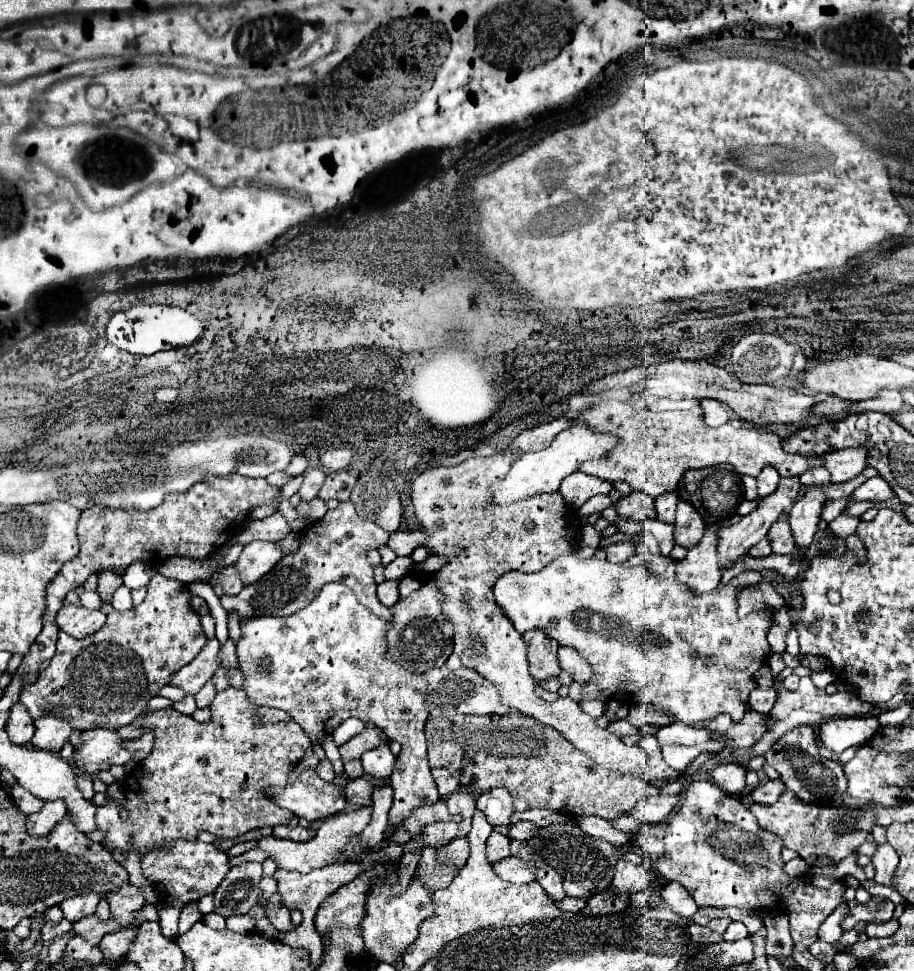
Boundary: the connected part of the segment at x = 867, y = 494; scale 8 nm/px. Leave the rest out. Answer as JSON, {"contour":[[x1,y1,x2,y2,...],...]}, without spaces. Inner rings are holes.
{"contour":[[874,476,874,478,868,478,854,494,852,498,856,502,860,500,888,500,888,498,894,498,894,490,890,488,890,484,886,484,886,480,882,480,882,476]]}

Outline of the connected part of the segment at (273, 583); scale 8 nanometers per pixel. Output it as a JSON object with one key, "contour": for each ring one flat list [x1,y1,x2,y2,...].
{"contour":[[340,502,338,508,328,510,322,520,316,520,312,526,304,526,300,546,294,554,284,556,262,580,244,586,238,596,222,596,222,606,226,610,236,610,240,618,292,616,294,612,306,608,324,584,342,582,354,590,372,614,382,620,390,620,390,610,376,598,374,568,368,564,368,550,386,546,388,536,390,534,386,530,362,520,352,502]]}

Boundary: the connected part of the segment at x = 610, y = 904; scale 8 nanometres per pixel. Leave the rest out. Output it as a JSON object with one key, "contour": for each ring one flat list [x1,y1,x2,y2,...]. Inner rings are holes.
{"contour":[[612,890,594,894,588,904,582,908,582,916,606,916,606,914,616,914,628,906,630,896,616,896]]}

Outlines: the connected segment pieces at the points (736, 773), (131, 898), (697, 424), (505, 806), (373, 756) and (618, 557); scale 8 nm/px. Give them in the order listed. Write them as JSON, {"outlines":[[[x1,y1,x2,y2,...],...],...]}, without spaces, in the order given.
{"outlines":[[[736,762,720,764,712,772,712,782,718,784,718,788,722,788,730,796,738,796,746,788,744,778,746,778,746,766,736,764]],[[124,884,118,892,106,896,106,900,110,904,110,914,116,922,136,928,136,912,144,906,144,896,136,886]],[[604,400,598,406,582,412,580,420,598,432,612,432,620,438,612,452,600,460,582,464,580,470,608,482,624,480,634,490,644,492,650,498,676,490,684,472,692,468,732,464,738,474,748,476,758,476,764,466,774,466,780,476,796,476,806,472,808,458,782,452,782,438,778,434,760,432,754,428,734,428,730,424,712,428,704,420,702,406,676,412,652,412,636,410,628,402]],[[492,788,478,796,476,808,484,812,490,824,510,824,512,810,512,796,504,788]],[[382,744,382,746,362,754,364,772,370,774,372,778,378,778,378,780,388,778,394,770,394,764,396,764,396,756,390,752,388,744]],[[618,542,618,544,606,546,604,552,606,552,606,560,610,560,610,562,624,562,630,556,634,556,636,546,634,546,634,542]]]}

